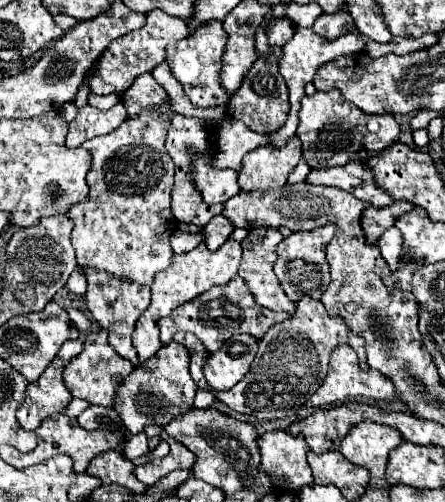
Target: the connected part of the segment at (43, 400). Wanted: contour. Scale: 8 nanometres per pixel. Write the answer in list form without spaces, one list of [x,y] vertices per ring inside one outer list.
[[[80,340],[64,342],[56,358],[52,360],[52,364],[40,376],[40,380],[28,386],[26,400],[16,410],[16,418],[22,428],[36,430],[44,418],[48,418],[50,414],[62,412],[66,408],[72,396],[64,386],[62,372],[66,368],[66,362],[70,362],[82,350],[84,350],[84,344]]]

